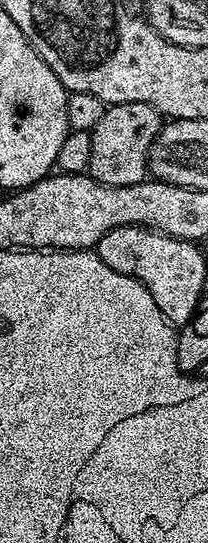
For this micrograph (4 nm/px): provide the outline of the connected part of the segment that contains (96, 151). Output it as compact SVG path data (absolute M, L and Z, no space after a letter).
M116 102L108 105L105 116L97 120L91 130L89 144L89 173L101 184L128 186L144 181L148 177L147 154L155 137L163 129L165 119L149 104Z

